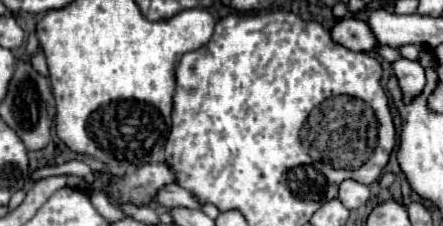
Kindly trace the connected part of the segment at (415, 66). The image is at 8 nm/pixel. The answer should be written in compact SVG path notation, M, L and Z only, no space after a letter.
M398 59L392 63L392 73L398 77L398 85L402 89L402 101L410 103L412 99L416 99L424 85L426 85L426 77L424 77L424 69L418 61L410 61L410 59Z

